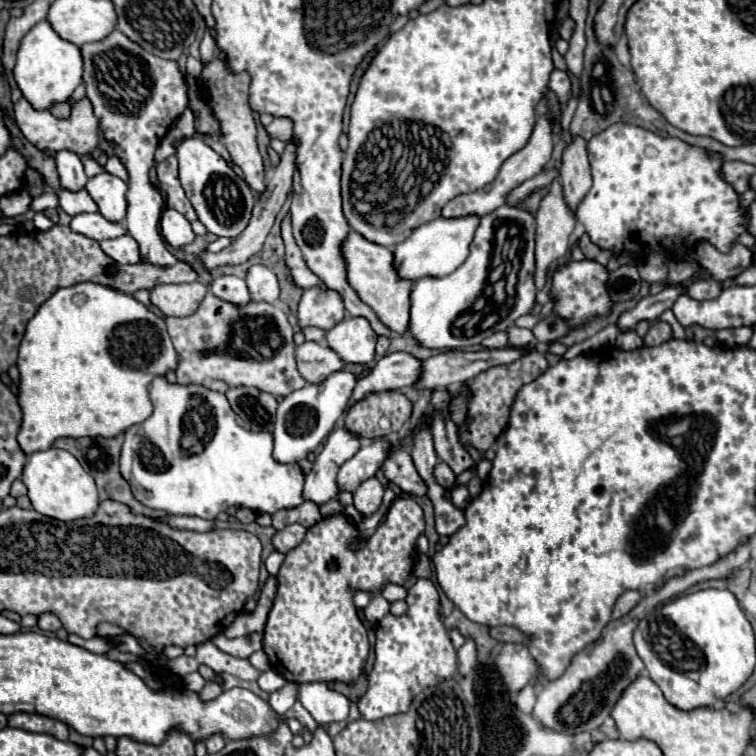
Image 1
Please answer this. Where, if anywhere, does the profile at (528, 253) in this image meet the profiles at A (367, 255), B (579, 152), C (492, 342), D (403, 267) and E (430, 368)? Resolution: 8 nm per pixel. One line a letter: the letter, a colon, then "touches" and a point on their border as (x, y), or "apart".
A: touches (410, 306)
B: apart
C: touches (492, 334)
D: touches (460, 265)
E: touches (456, 349)

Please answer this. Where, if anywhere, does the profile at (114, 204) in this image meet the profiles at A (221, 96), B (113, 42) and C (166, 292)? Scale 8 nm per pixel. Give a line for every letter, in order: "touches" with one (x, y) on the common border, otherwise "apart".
A: apart
B: touches (125, 201)
C: apart

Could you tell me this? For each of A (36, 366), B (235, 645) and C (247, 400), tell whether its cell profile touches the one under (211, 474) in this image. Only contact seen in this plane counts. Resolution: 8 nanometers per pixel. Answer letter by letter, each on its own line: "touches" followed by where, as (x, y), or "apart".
A: touches (151, 403)
B: apart
C: touches (238, 420)

